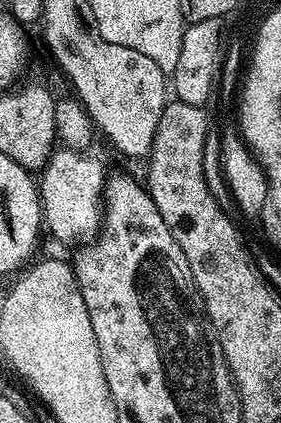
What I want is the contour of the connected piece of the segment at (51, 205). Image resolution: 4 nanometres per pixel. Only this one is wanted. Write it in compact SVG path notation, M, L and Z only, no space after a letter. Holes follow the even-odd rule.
M59 148L41 171L38 179L39 204L43 207L45 230L59 242L86 243L94 239L103 220L103 166L95 158ZM87 238L87 239L86 239Z

